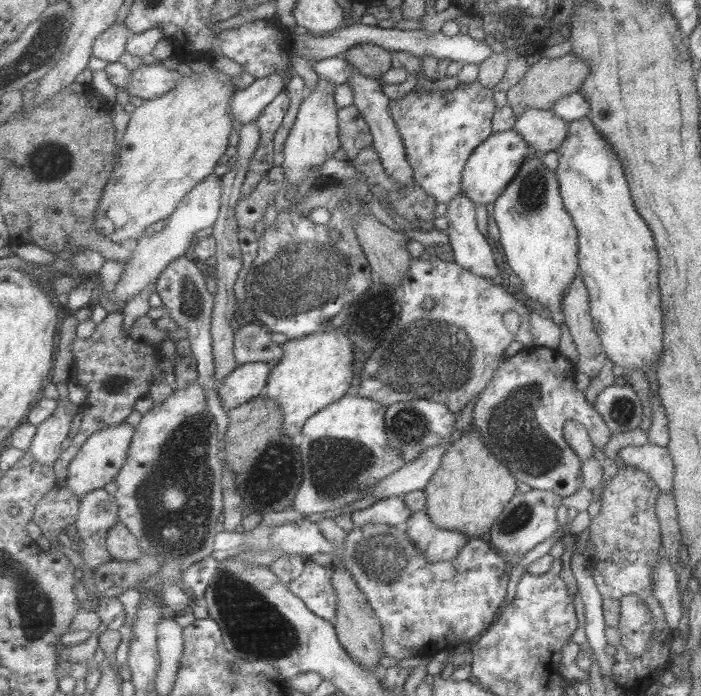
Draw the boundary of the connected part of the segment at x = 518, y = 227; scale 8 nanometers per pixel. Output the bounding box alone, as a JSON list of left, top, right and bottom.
[494,155,581,325]

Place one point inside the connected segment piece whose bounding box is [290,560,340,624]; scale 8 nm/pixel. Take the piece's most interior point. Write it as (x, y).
(316, 586)

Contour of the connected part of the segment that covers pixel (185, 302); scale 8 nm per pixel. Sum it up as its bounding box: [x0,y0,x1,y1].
[156,255,231,436]

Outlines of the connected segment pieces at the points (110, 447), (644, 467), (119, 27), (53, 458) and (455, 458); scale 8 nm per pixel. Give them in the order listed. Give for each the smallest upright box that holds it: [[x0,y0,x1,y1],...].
[[64,423,138,499],[618,442,675,495],[95,19,134,63],[30,405,73,466],[426,427,519,538]]

